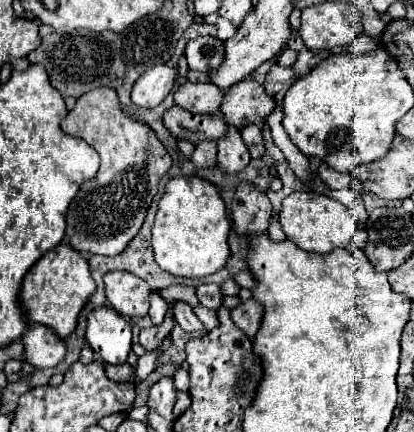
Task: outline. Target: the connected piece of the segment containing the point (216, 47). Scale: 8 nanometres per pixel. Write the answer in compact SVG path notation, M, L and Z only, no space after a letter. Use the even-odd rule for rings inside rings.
M200 36L186 44L184 52L190 70L200 70L208 74L222 64L224 58L224 42L214 36Z

